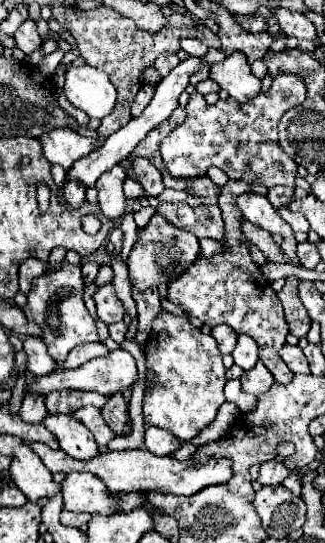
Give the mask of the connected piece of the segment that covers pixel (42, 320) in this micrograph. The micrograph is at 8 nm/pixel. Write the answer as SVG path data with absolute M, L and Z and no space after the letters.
M64 260L58 270L46 272L34 280L32 290L28 294L28 304L22 308L26 318L30 318L32 322L36 322L42 328L44 344L50 346L50 356L58 364L62 364L66 360L68 352L74 346L98 340L96 326L94 326L90 312L84 306L82 292L84 292L84 280L82 280L80 266L78 264L74 266Z

